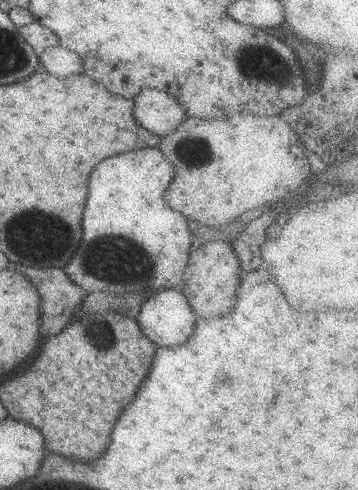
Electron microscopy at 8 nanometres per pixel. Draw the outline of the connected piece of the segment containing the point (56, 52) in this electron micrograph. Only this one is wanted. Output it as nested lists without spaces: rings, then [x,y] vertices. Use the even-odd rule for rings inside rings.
[[[63,46],[47,48],[38,55],[39,65],[55,77],[67,77],[84,73],[81,58]]]

